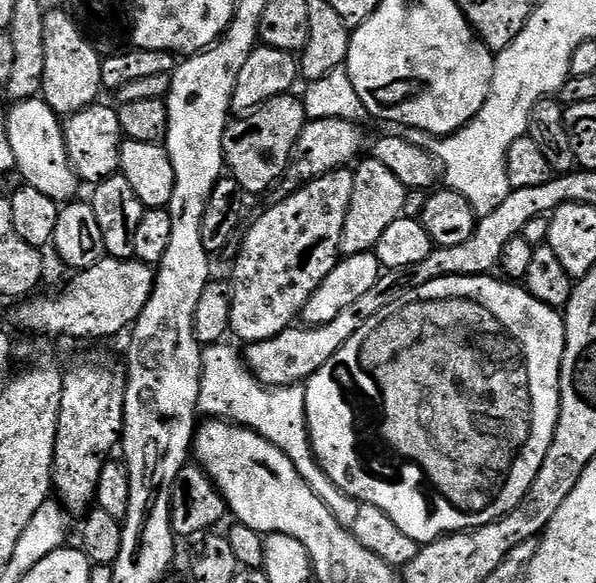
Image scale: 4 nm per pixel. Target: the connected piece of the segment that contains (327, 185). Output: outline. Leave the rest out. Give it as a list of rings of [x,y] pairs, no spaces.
[[[350,168],[333,170],[320,176],[307,186],[302,186],[295,194],[286,195],[283,202],[274,202],[271,210],[266,210],[245,231],[241,239],[242,251],[234,262],[234,278],[230,282],[232,314],[230,334],[238,337],[242,344],[272,340],[280,332],[291,329],[299,321],[304,304],[324,284],[324,276],[336,268],[342,254],[342,233],[344,220],[348,216],[348,204],[352,200],[352,180],[354,171]]]

